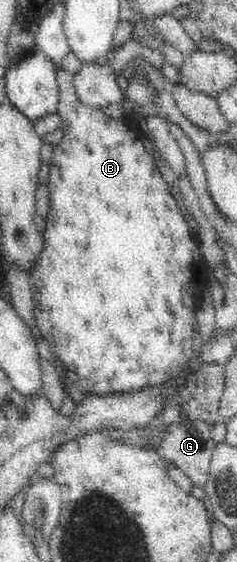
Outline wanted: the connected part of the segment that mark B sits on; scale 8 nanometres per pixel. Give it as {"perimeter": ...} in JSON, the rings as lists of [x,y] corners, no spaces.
{"perimeter":[[[59,68],[57,73],[60,86],[57,114],[61,117],[61,140],[54,145],[49,163],[49,211],[43,225],[42,252],[30,269],[29,284],[34,304],[35,320],[52,354],[64,362],[66,368],[78,377],[81,392],[93,395],[108,395],[131,390],[143,390],[145,386],[157,386],[173,374],[179,373],[193,356],[193,339],[197,332],[196,310],[200,290],[210,277],[202,256],[197,237],[190,231],[188,222],[171,196],[171,184],[157,171],[151,154],[145,150],[143,142],[133,134],[123,118],[113,120],[107,109],[89,106],[77,98],[74,74]]]}

